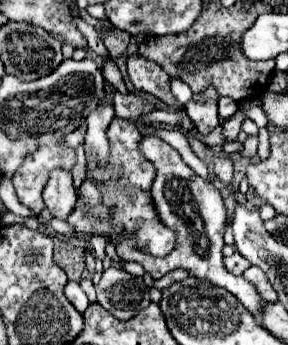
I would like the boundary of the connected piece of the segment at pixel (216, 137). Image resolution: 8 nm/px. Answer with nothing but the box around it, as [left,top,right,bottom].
[195,119,227,147]

